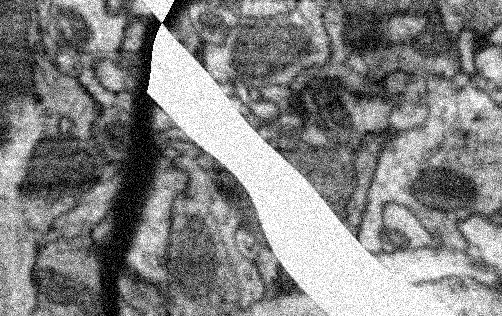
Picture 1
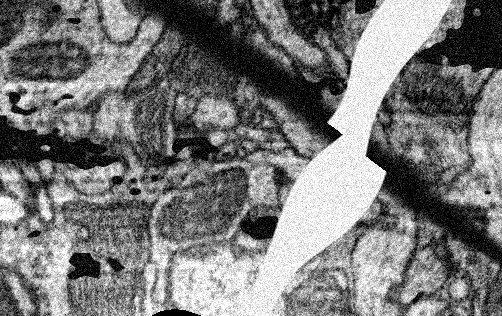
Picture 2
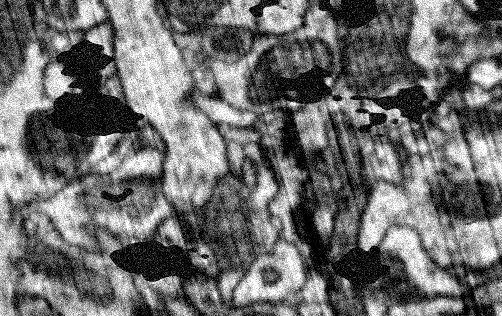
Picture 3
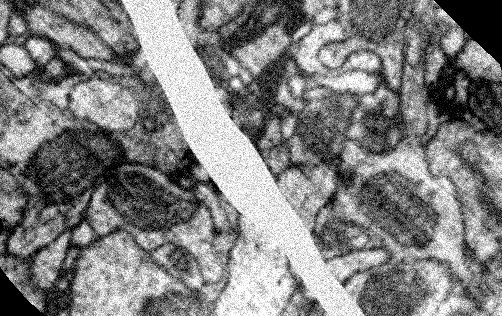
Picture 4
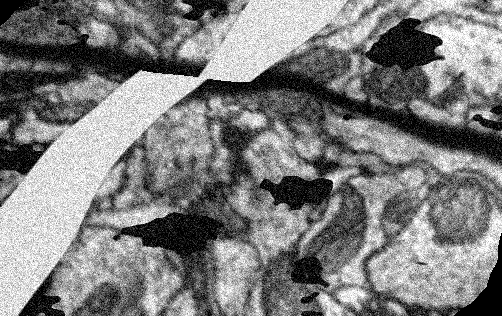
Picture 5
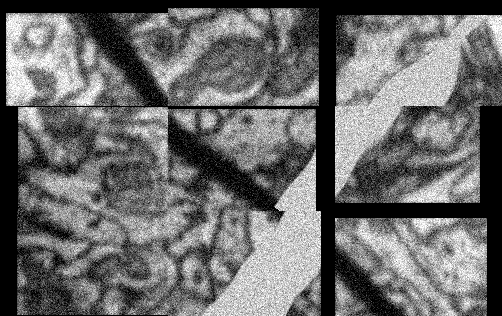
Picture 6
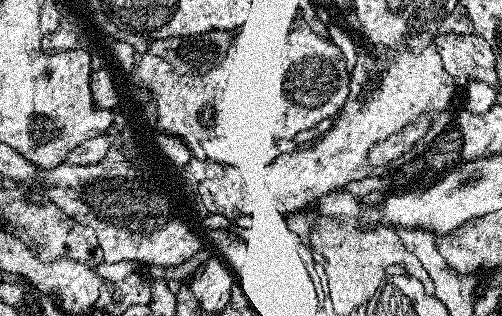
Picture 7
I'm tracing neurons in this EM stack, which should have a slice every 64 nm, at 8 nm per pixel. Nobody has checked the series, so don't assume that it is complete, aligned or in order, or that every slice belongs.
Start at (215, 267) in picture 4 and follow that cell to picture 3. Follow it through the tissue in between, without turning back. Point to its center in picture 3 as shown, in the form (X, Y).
(284, 72)

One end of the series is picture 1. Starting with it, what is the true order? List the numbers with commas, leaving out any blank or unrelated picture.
1, 2, 3, 4, 5, 6, 7

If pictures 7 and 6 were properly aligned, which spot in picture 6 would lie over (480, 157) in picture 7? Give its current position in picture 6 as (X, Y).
(429, 164)

